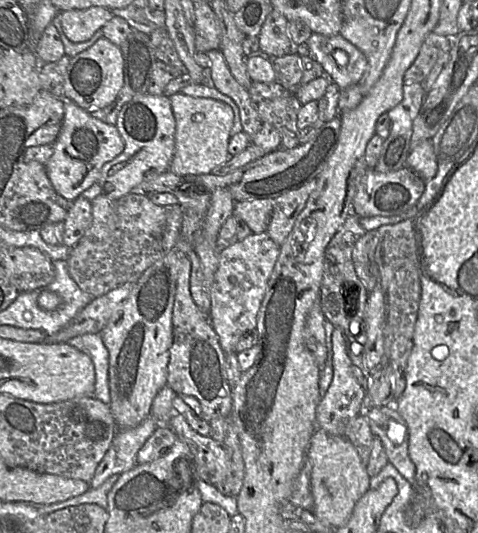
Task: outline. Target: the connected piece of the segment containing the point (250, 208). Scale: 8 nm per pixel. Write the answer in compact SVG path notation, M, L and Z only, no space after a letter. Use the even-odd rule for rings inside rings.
M272 199L238 201L235 202L233 215L248 226L252 233L259 234L267 230L273 206Z

